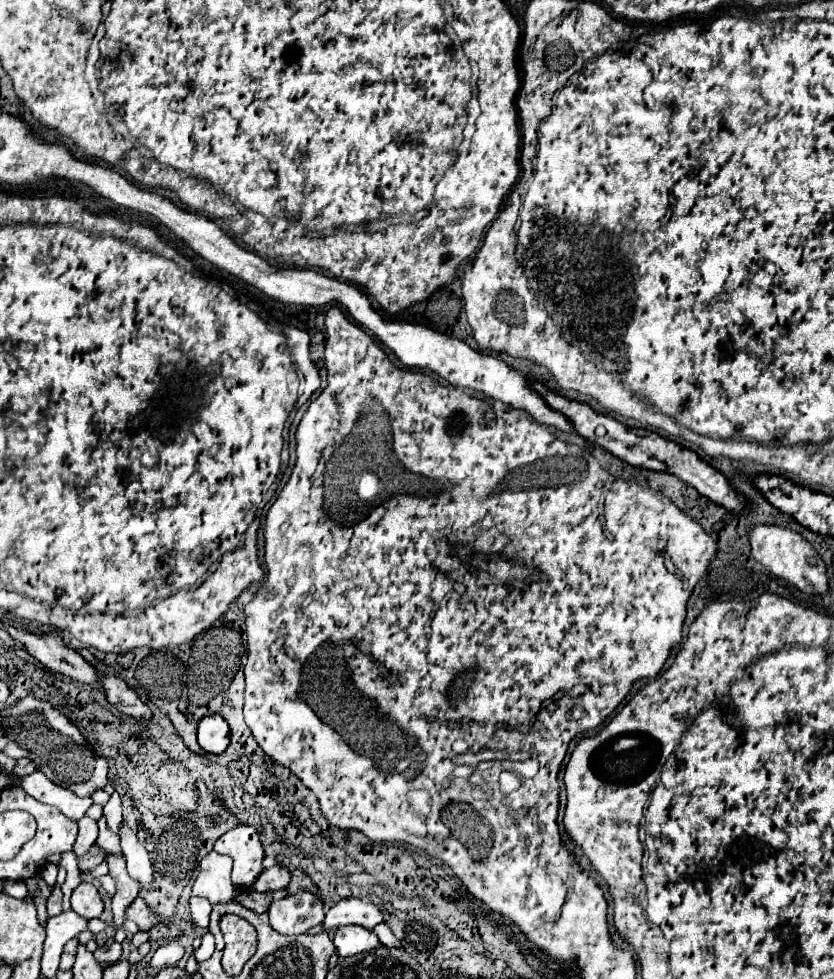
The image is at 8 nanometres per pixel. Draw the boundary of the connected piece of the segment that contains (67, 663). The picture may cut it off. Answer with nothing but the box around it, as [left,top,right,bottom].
[4,625,100,685]

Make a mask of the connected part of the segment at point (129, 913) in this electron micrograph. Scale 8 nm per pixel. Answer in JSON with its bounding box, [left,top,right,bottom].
[126,897,162,931]

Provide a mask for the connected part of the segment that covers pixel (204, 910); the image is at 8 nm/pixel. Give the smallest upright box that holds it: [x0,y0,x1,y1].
[190,897,212,927]

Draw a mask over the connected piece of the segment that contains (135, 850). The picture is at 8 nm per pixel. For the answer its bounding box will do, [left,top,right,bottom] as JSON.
[120,823,152,891]

